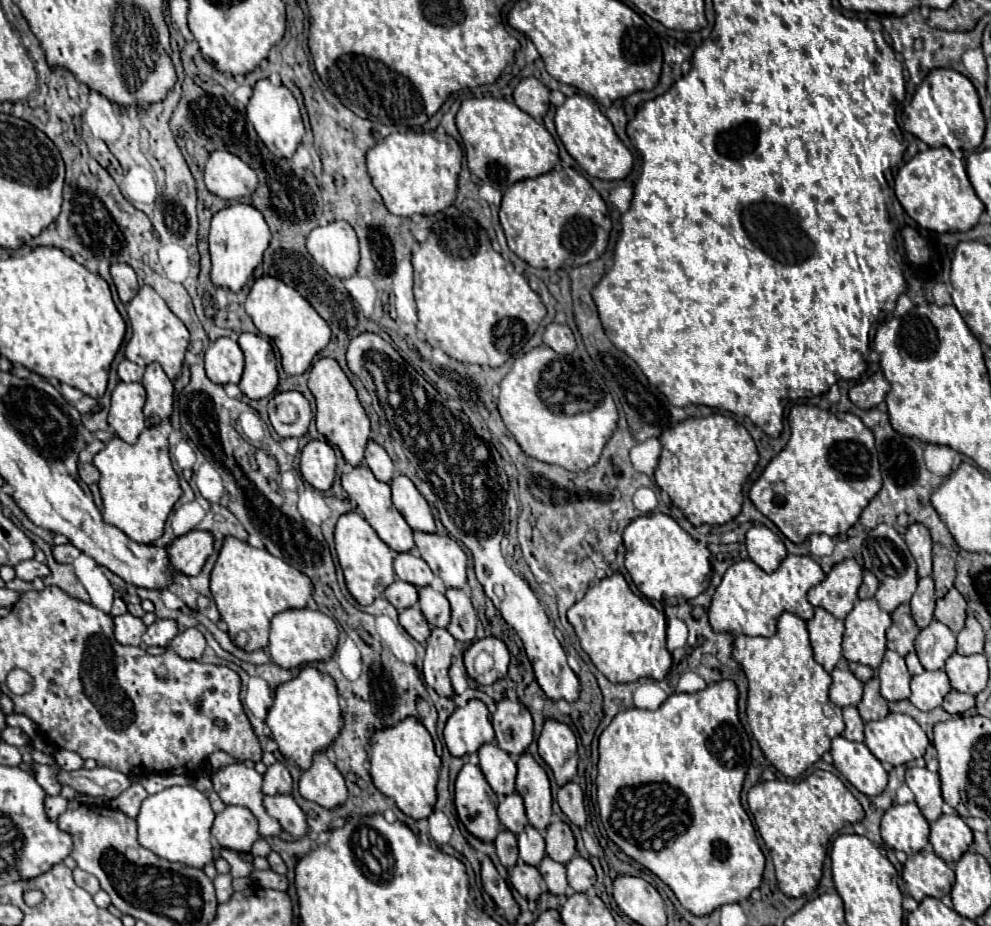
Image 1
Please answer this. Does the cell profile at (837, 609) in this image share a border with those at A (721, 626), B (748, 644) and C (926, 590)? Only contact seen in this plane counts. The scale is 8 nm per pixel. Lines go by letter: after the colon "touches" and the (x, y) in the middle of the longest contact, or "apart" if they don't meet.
A: touches (809, 591)
B: apart
C: apart

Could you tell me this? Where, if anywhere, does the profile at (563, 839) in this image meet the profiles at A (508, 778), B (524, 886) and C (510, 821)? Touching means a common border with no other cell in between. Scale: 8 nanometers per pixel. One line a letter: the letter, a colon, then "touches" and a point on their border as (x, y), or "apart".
A: apart
B: apart
C: apart

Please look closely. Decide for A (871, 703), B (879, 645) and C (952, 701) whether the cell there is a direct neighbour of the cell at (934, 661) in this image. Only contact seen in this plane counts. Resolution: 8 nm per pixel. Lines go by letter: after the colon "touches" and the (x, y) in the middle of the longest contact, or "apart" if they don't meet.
A: apart
B: apart
C: apart

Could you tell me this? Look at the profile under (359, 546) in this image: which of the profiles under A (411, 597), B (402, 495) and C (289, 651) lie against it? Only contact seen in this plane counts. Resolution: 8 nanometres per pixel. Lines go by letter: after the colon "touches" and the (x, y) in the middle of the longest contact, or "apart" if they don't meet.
A: touches (387, 586)
B: apart
C: apart

